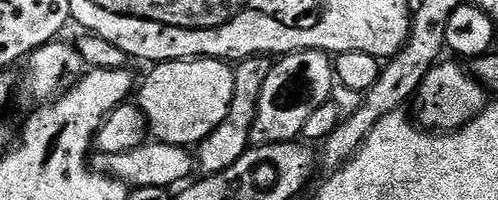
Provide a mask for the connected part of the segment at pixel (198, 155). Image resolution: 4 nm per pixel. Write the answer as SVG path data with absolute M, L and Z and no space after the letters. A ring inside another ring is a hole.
M268 56L248 57L236 62L233 71L235 91L231 95L231 107L227 107L223 123L219 123L219 127L215 127L215 131L211 131L211 135L203 139L195 149L195 165L202 174L227 171L231 163L236 163L251 148L251 131L257 118L259 95L263 95L263 83L267 83L267 75L271 75L273 67L274 62Z

